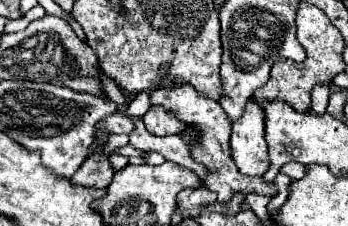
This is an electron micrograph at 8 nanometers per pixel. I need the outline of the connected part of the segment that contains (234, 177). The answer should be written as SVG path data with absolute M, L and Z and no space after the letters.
M173 85L171 89L161 89L161 91L153 91L151 93L151 105L161 105L167 107L167 111L175 113L177 119L181 119L183 123L191 123L193 127L199 127L199 143L191 147L191 155L195 161L203 163L205 167L211 169L211 175L205 179L207 187L211 191L217 193L217 201L219 203L227 203L233 193L259 193L259 195L277 195L275 185L269 185L263 181L263 177L245 177L239 173L239 169L235 167L231 153L229 153L229 135L231 135L231 123L225 115L225 111L221 109L221 105L215 99L209 99L201 93L197 93L193 87L189 85Z

